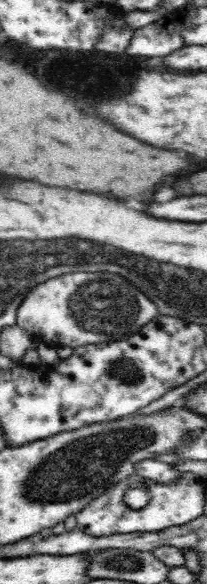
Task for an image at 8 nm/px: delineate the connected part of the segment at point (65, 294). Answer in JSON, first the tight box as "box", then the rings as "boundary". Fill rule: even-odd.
{"box":[16,271,159,347],"boundary":[[[79,271],[57,276],[36,285],[17,311],[16,324],[30,333],[33,339],[49,347],[71,347],[98,343],[113,343],[135,335],[141,327],[159,314],[158,308],[147,298],[139,287],[128,278],[117,273]]]}

